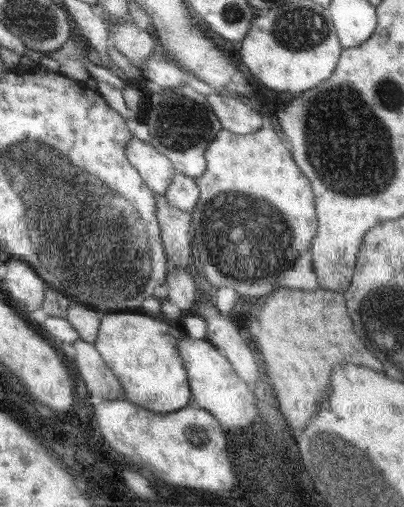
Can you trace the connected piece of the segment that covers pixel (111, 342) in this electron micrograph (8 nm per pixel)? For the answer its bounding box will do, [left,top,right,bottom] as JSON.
[65,303,190,413]

